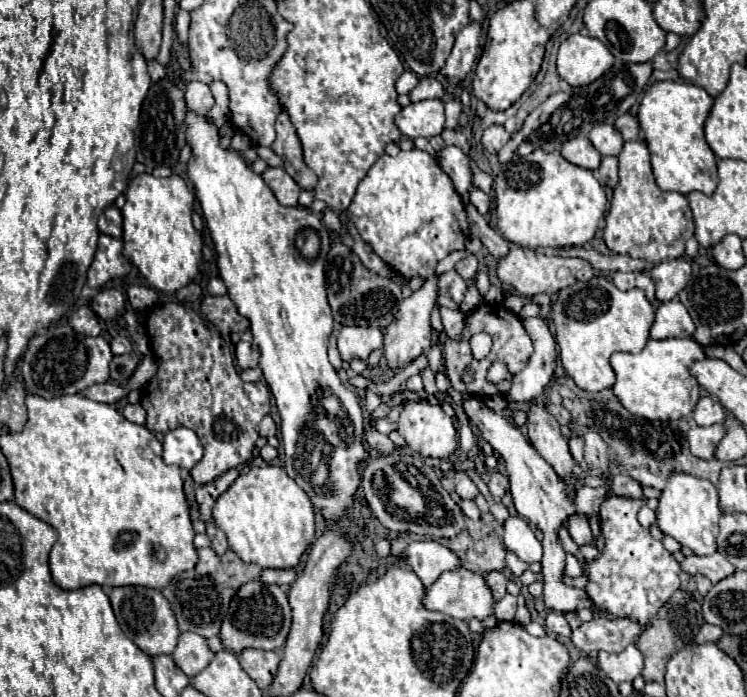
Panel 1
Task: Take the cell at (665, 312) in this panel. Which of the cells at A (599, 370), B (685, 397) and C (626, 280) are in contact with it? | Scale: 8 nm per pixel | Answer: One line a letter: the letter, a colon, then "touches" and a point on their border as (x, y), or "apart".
A: touches (651, 323)
B: touches (670, 338)
C: apart

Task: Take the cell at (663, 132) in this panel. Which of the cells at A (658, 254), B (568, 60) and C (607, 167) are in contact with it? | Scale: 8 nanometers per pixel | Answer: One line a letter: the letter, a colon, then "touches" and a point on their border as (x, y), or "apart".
A: touches (653, 173)
B: apart
C: apart

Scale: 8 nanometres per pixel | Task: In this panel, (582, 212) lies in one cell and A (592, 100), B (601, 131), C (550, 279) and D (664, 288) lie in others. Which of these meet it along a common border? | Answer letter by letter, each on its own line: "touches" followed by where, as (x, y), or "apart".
A: touches (529, 154)
B: apart
C: touches (522, 246)
D: apart

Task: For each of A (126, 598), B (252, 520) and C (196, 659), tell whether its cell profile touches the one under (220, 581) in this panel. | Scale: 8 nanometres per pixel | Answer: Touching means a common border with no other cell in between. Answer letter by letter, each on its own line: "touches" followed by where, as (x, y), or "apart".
A: touches (171, 610)
B: touches (244, 560)
C: touches (195, 632)

